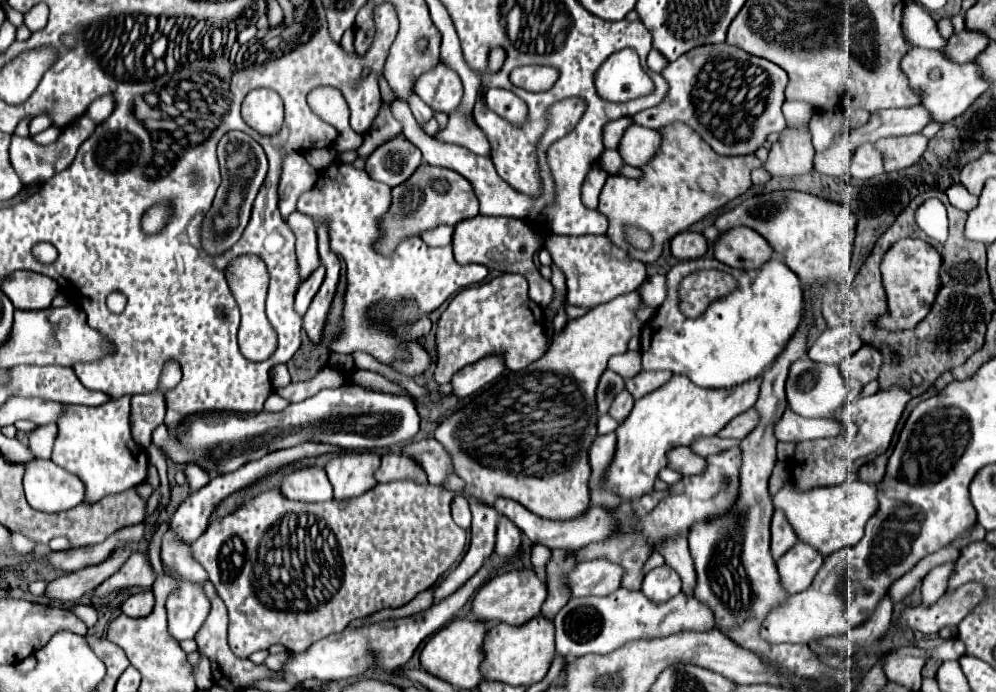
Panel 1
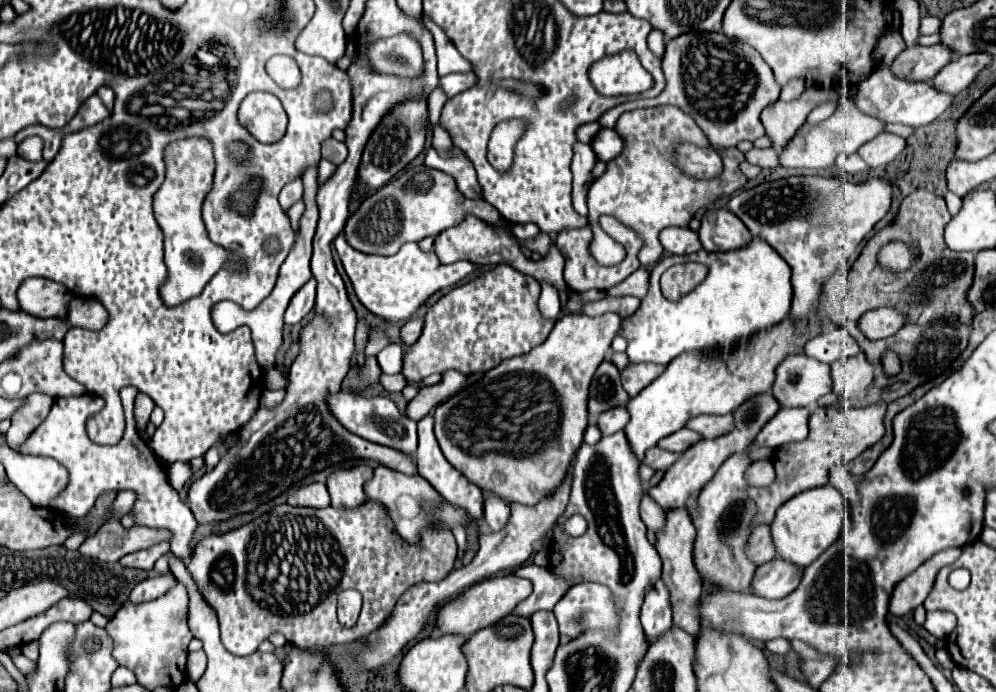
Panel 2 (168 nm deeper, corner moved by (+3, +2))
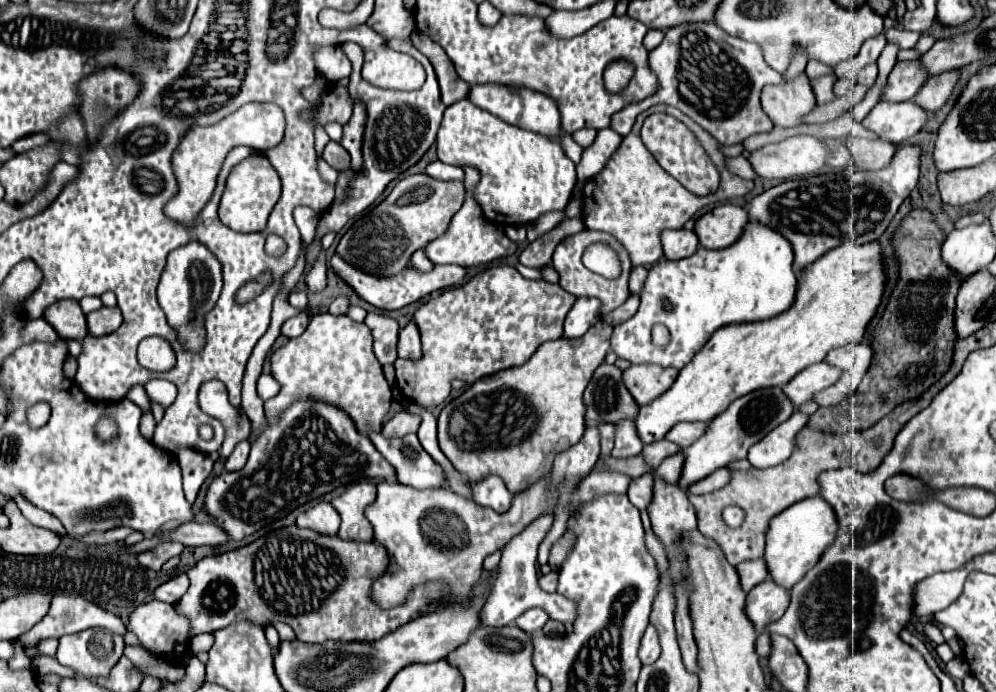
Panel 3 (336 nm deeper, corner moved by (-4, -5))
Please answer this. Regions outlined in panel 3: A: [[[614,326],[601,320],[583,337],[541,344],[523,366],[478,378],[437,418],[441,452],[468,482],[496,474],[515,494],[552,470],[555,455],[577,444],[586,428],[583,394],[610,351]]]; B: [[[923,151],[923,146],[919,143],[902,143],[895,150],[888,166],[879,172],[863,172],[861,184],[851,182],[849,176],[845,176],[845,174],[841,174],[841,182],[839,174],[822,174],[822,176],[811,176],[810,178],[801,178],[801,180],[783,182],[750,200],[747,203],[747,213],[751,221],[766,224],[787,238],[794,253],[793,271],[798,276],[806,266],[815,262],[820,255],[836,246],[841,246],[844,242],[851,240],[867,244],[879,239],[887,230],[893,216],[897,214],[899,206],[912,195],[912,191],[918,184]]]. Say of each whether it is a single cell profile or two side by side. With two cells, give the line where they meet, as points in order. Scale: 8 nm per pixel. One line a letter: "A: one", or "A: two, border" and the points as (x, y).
A: one
B: one

